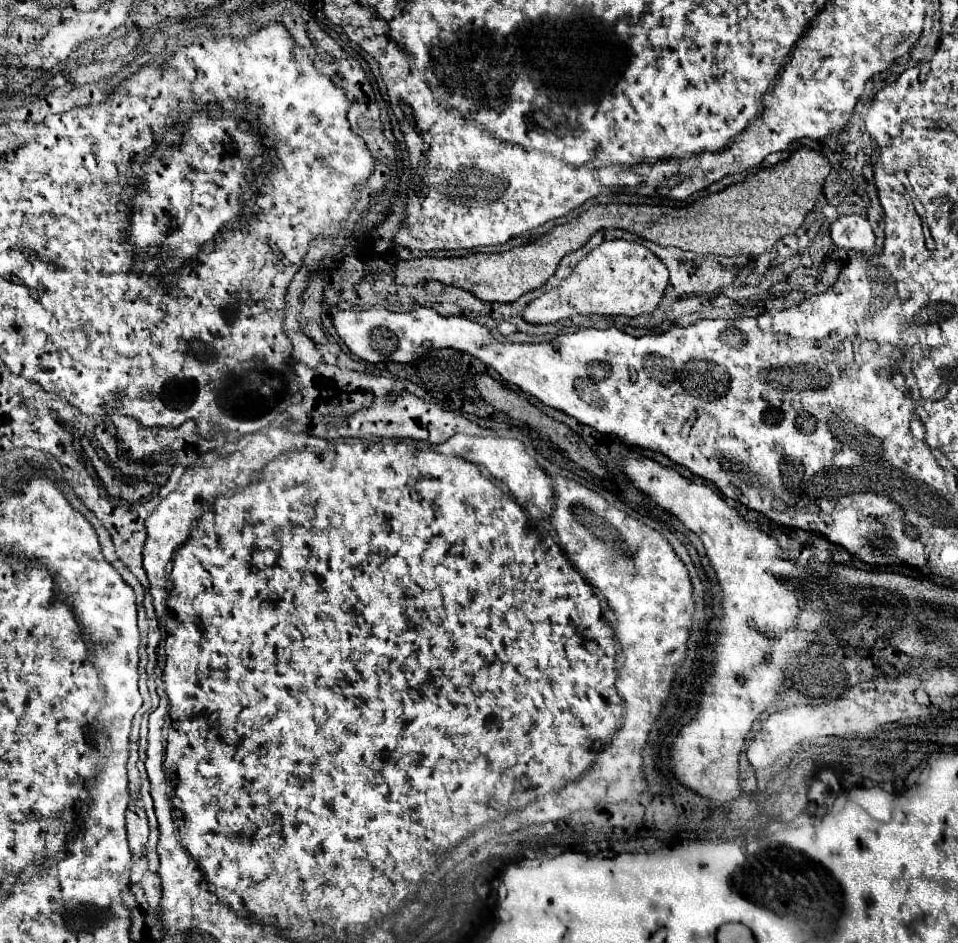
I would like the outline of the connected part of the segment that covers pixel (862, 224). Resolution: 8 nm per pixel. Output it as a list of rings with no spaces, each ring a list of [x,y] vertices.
[[[842,215],[838,221],[830,227],[830,237],[836,247],[842,247],[846,251],[874,255],[874,231],[870,223],[860,215]]]

